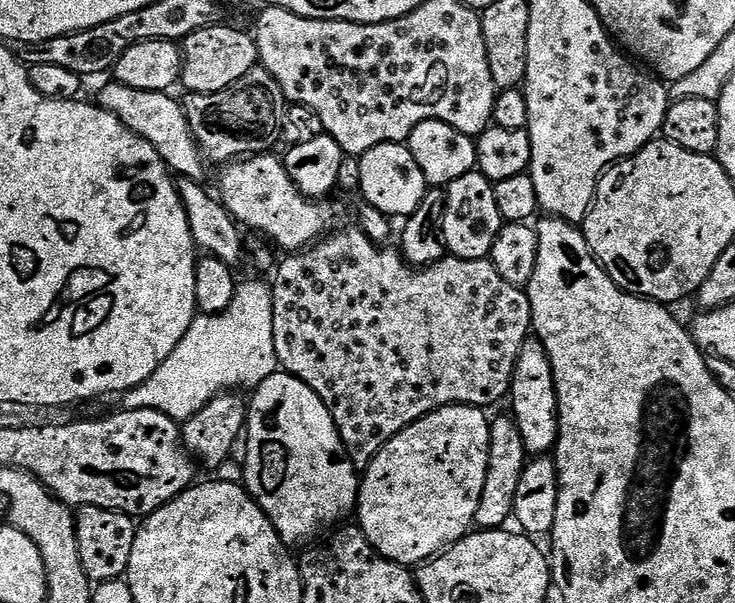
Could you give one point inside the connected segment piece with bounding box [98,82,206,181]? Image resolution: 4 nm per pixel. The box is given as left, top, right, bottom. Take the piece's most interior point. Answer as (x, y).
(157, 116)

